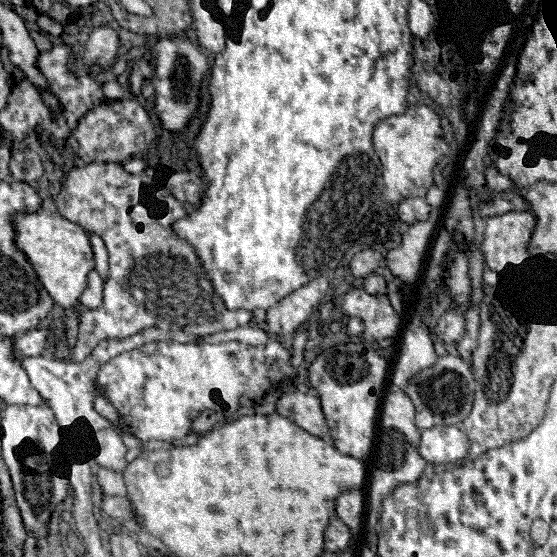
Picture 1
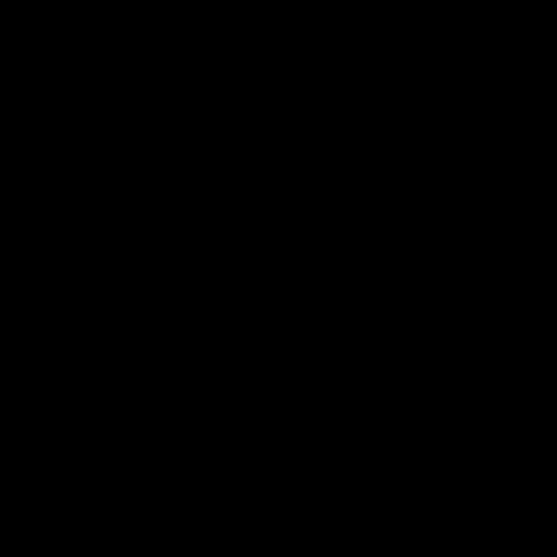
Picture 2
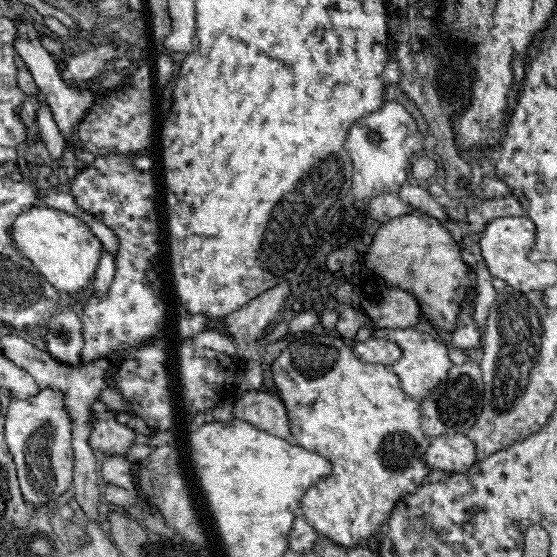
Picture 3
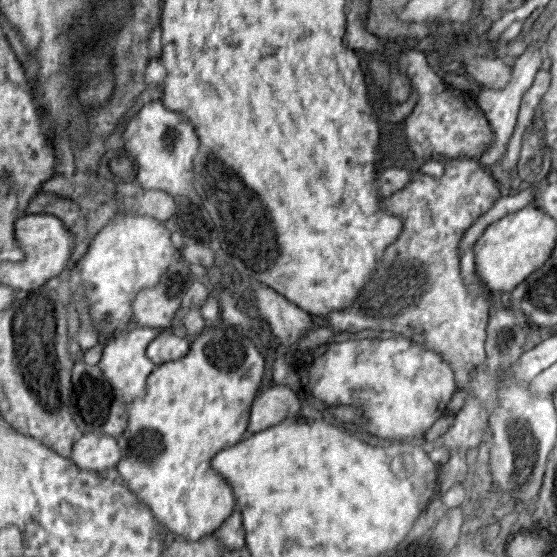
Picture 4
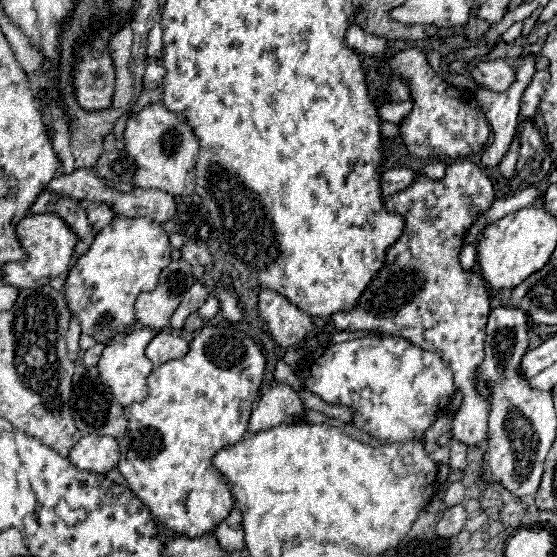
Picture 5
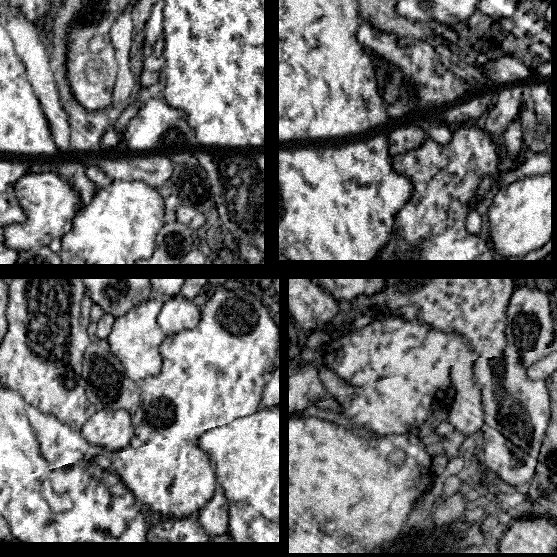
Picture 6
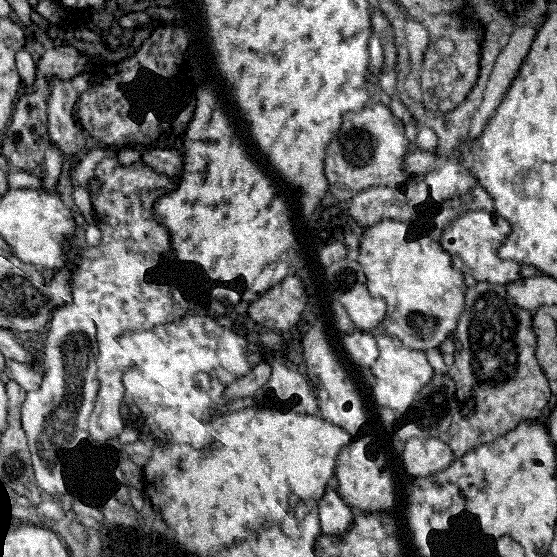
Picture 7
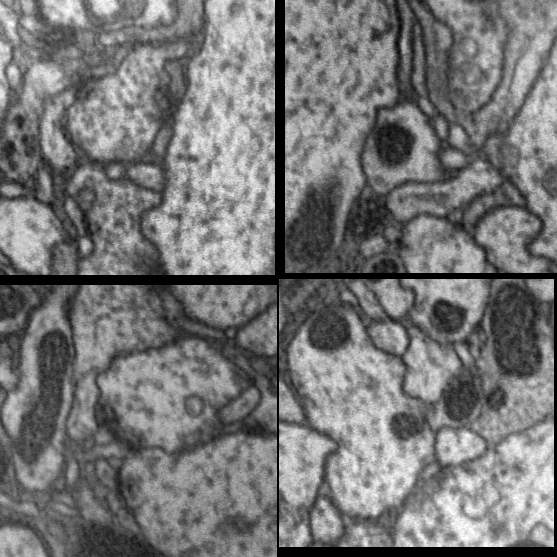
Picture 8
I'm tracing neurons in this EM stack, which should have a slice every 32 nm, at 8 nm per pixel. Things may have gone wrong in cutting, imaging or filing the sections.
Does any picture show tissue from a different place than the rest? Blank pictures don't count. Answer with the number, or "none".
none

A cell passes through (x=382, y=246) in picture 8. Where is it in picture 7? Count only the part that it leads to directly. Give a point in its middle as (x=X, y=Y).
(x=332, y=253)

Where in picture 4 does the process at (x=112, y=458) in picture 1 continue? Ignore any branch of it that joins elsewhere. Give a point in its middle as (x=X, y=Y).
(x=464, y=435)

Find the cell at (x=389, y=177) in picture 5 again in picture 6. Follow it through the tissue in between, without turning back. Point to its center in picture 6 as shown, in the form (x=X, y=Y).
(x=401, y=140)

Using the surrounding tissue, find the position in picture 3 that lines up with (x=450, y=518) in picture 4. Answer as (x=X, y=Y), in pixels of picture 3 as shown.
(x=121, y=515)

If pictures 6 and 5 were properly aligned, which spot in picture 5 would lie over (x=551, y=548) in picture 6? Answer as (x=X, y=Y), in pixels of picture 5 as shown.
(x=556, y=553)

